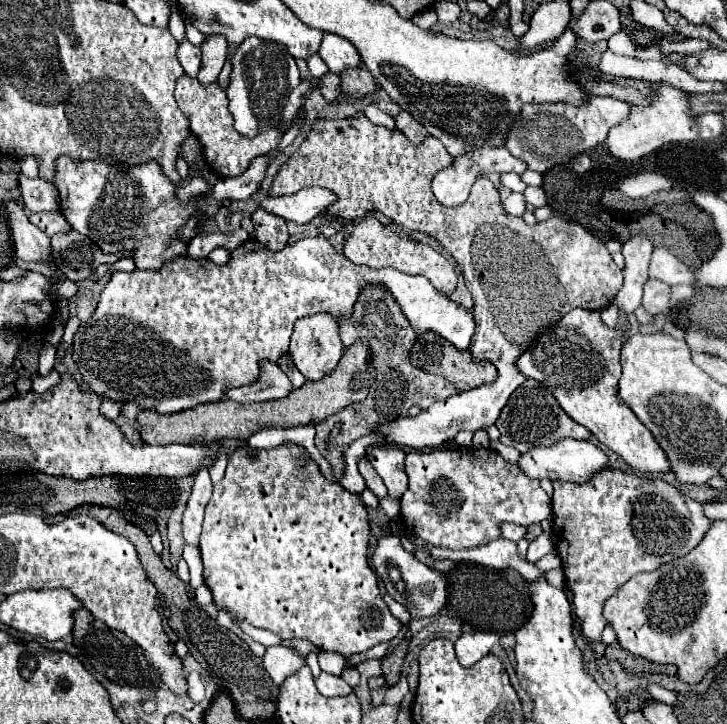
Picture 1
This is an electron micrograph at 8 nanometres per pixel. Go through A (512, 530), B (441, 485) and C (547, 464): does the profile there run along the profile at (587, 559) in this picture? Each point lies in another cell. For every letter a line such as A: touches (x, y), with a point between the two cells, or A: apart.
A: apart
B: touches (551, 506)
C: touches (581, 483)

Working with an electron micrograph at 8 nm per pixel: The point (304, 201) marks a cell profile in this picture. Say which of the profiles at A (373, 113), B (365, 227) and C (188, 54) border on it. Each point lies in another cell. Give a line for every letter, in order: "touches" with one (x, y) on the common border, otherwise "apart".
A: apart
B: apart
C: apart

